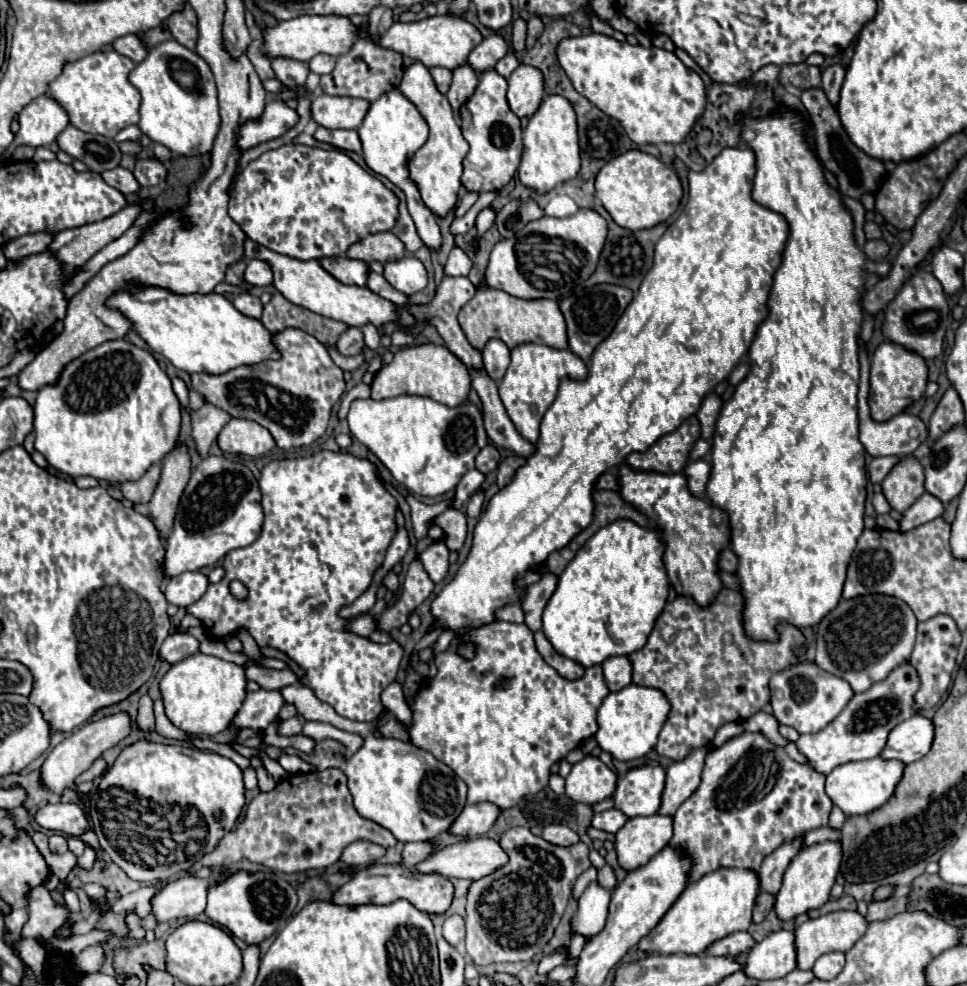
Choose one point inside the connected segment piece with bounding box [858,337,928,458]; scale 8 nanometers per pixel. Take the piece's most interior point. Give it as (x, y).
(899, 436)

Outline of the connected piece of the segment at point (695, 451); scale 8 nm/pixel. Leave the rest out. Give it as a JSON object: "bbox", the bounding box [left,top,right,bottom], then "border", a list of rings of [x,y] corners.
{"bbox":[690,439,711,460],"border":[[[699,439],[696,444],[694,444],[691,453],[690,453],[690,459],[691,460],[698,460],[701,458],[704,458],[705,455],[710,451],[711,446],[710,444],[703,440]]]}

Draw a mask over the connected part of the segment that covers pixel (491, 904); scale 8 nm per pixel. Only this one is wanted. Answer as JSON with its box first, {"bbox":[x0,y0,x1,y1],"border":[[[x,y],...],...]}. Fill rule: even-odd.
{"bbox":[466,828,592,966],"border":[[[528,828],[506,830],[500,846],[508,852],[510,862],[500,872],[472,882],[468,890],[466,952],[476,966],[532,960],[540,954],[560,924],[576,878],[592,866],[584,842],[556,846],[534,836]],[[544,882],[550,900],[544,900]]]}

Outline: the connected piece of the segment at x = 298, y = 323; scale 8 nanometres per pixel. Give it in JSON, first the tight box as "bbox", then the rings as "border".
{"bbox":[260,292,348,370],"border":[[[276,292],[272,296],[272,300],[264,306],[264,314],[262,314],[260,322],[272,334],[282,332],[286,328],[298,328],[298,330],[314,336],[322,346],[326,346],[326,350],[332,356],[332,360],[342,370],[348,370],[348,364],[344,364],[344,360],[338,360],[340,354],[336,350],[336,340],[348,330],[348,324],[330,320],[326,316],[314,314],[314,312],[310,312],[306,308],[300,308],[300,306],[288,302],[280,292]]]}

